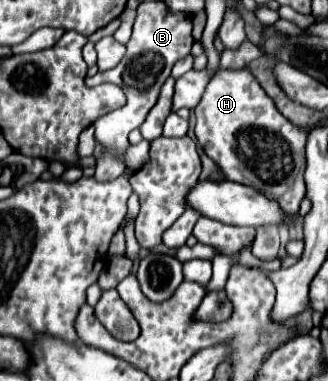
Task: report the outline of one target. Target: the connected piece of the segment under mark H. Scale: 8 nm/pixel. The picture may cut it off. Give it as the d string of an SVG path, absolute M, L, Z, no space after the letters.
M219 70L205 88L203 98L194 109L196 117L195 135L203 150L215 164L219 164L221 172L227 180L239 182L245 186L253 186L261 190L269 200L277 200L287 214L295 214L305 196L305 140L307 130L299 130L293 126L273 104L273 100L265 94L257 78L245 70Z

